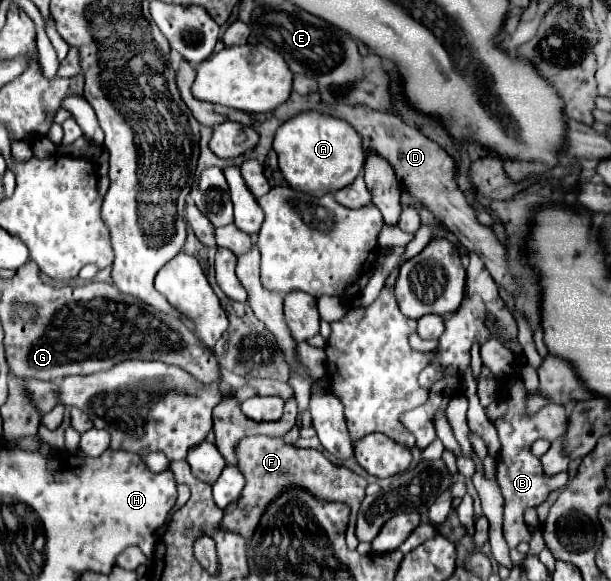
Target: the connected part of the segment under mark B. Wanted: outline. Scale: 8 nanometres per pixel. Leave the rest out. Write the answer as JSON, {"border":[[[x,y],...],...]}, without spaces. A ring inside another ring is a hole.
{"border":[[[520,375],[506,377],[500,385],[500,397],[506,403],[506,413],[496,421],[498,437],[502,443],[500,457],[498,457],[498,485],[504,495],[504,537],[508,547],[516,547],[522,541],[530,541],[530,531],[528,525],[524,523],[524,509],[528,507],[538,507],[540,503],[546,501],[546,497],[554,489],[562,489],[568,481],[568,473],[560,475],[546,475],[542,471],[542,463],[536,455],[532,455],[530,447],[536,439],[556,439],[560,433],[566,431],[568,419],[566,419],[566,409],[562,405],[546,405],[542,411],[528,413],[528,391],[524,387],[524,381]]]}

